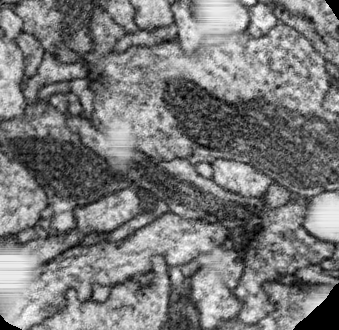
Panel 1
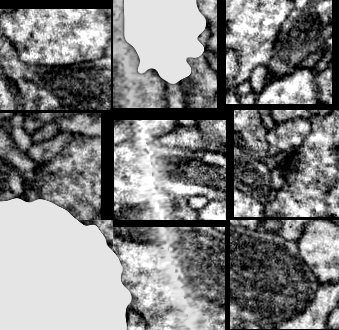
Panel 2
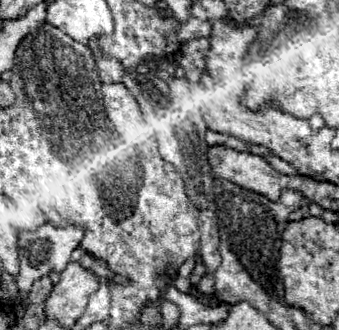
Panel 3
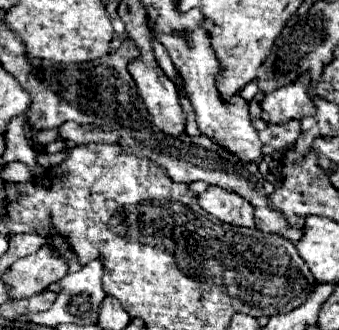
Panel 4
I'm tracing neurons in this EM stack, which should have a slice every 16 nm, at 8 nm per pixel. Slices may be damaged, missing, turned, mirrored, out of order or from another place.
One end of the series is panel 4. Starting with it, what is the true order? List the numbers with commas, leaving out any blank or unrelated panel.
4, 3, 1, 2

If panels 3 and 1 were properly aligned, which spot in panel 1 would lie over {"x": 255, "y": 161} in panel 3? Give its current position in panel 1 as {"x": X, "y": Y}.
{"x": 114, "y": 222}

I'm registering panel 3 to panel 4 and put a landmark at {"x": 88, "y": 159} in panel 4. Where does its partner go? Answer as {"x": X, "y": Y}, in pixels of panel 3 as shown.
{"x": 182, "y": 242}

